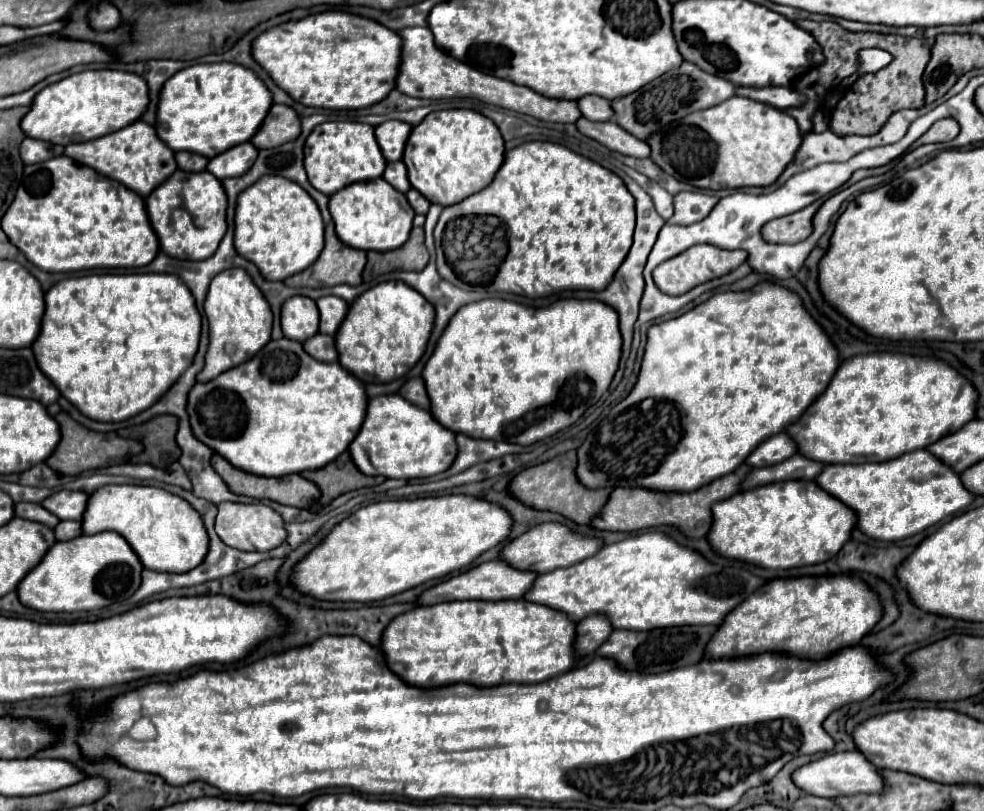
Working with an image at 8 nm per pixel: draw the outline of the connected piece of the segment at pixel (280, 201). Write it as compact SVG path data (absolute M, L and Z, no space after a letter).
M265 175L247 187L237 199L235 211L235 249L241 257L255 263L269 281L285 281L305 271L323 249L325 225L315 201L291 179Z

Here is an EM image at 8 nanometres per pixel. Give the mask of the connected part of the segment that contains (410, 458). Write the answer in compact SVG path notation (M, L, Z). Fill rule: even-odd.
M379 395L367 401L365 421L349 445L357 469L387 479L425 479L443 473L457 457L455 435L439 425L429 411L407 403L401 395Z

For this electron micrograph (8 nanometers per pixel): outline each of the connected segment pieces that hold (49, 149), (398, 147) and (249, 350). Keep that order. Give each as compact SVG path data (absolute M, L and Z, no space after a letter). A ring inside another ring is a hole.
M25 137L21 143L21 159L25 165L41 163L41 161L47 161L47 159L53 159L59 155L63 155L61 145L53 145L53 143L31 139L31 137Z
M385 121L379 127L375 127L375 137L385 159L403 157L403 149L409 139L409 133L411 133L411 125L405 121Z
M231 267L215 275L205 299L205 315L209 319L209 349L205 355L205 369L197 375L197 381L201 383L215 379L239 363L245 363L271 339L271 307L253 279L241 267Z

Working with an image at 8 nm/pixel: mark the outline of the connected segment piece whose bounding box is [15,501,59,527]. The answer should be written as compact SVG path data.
M25 501L15 503L15 517L37 521L47 527L55 527L59 523L59 519L55 515L51 515L47 509L43 509L39 503L25 503Z

